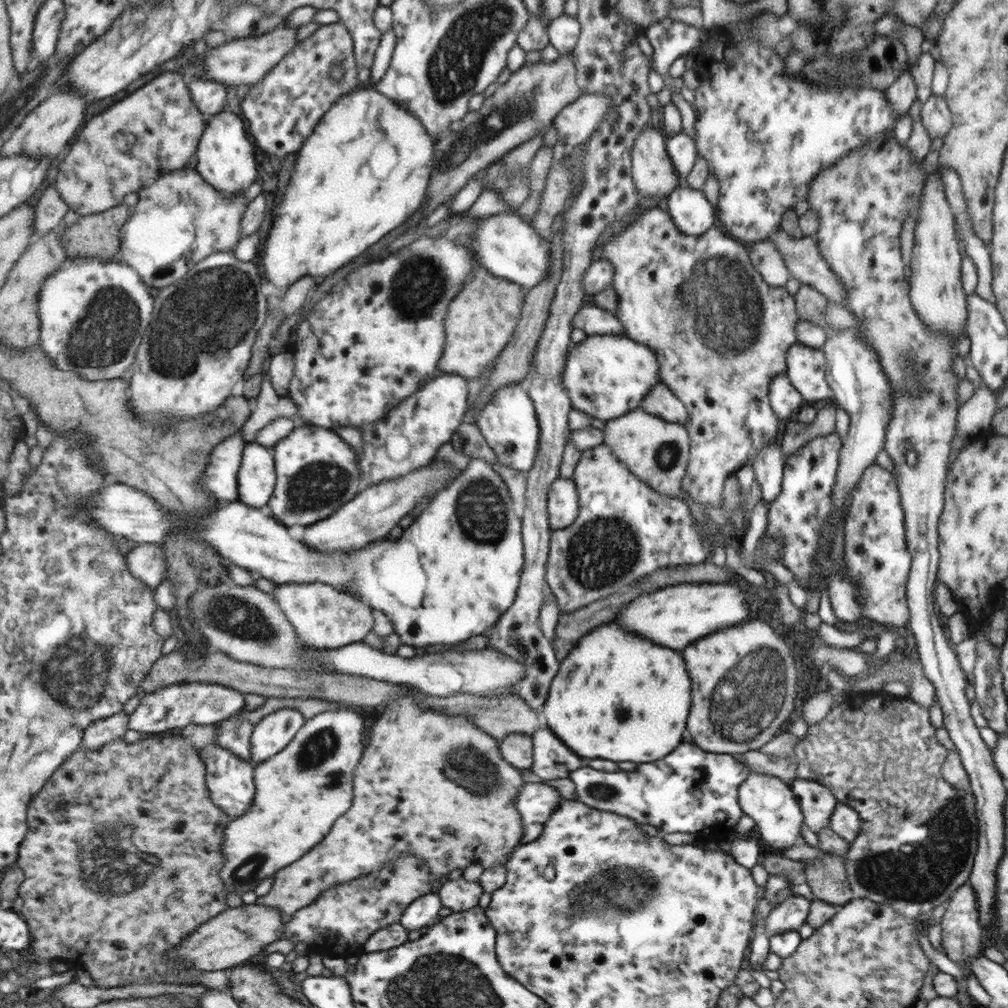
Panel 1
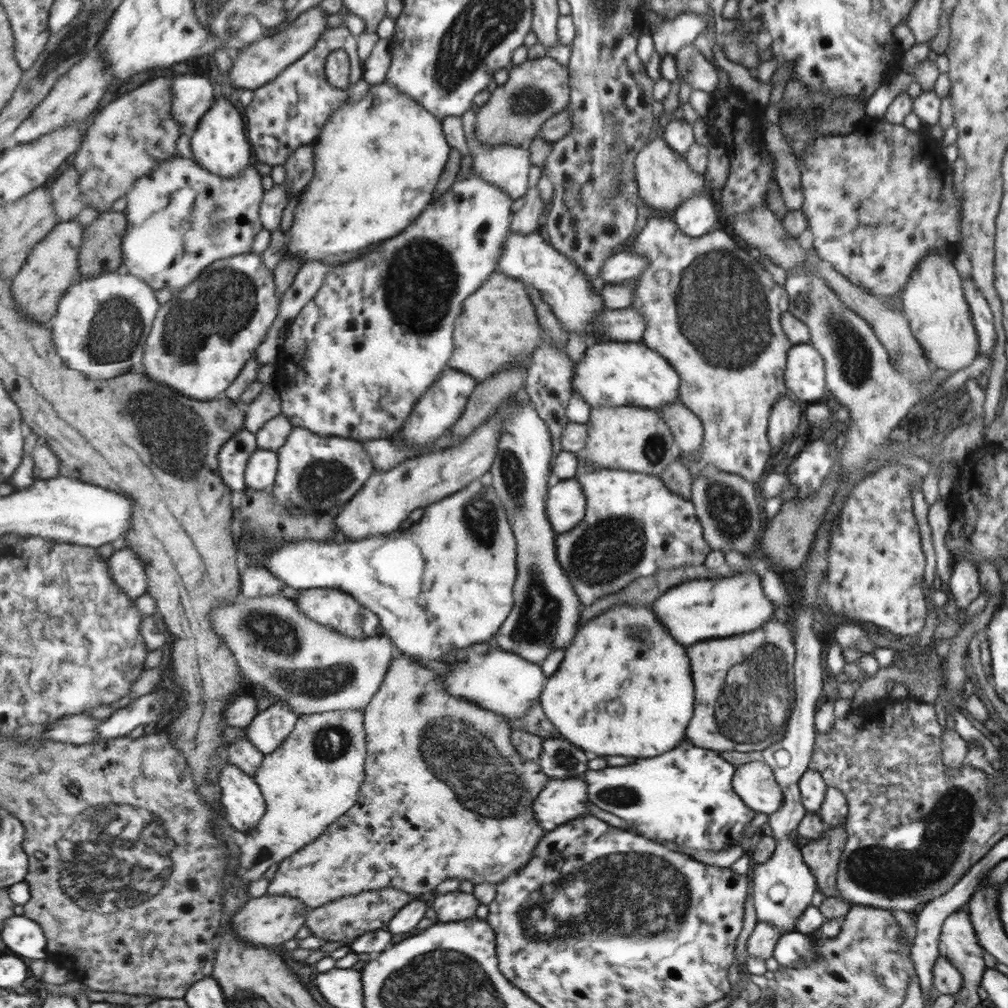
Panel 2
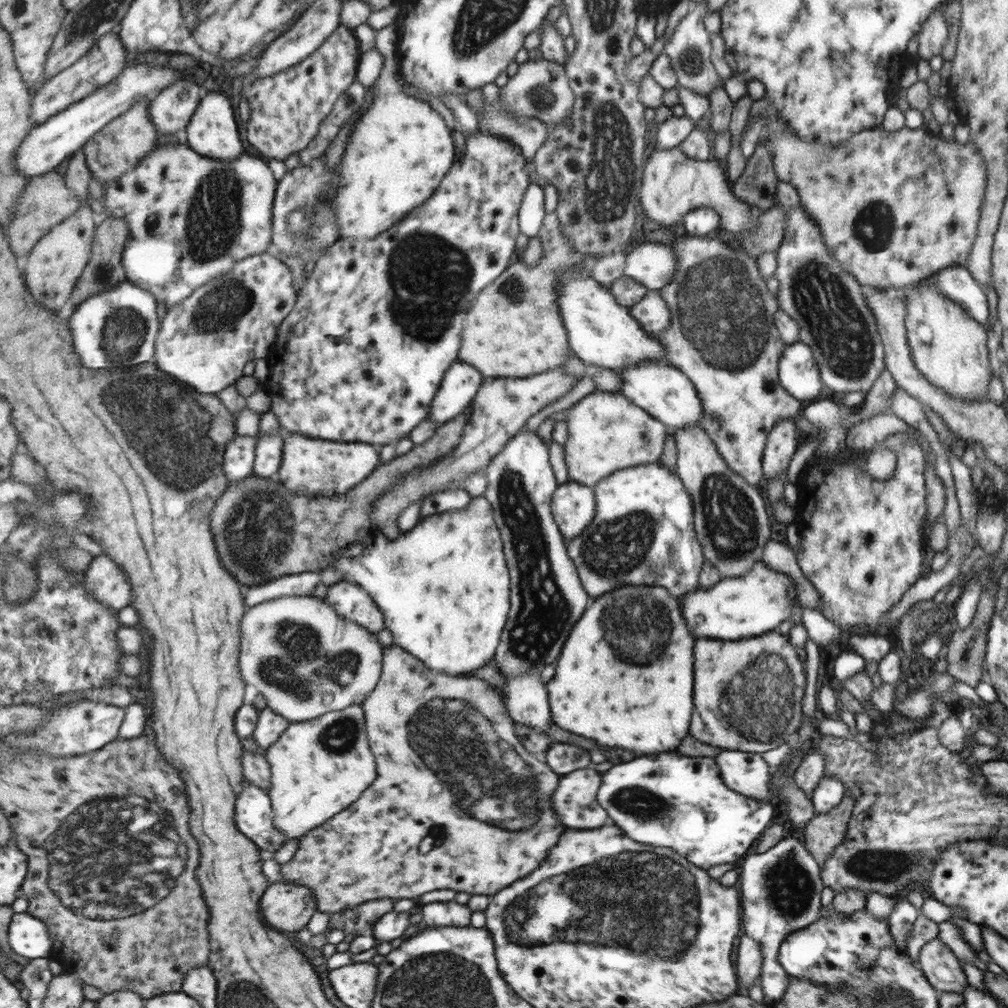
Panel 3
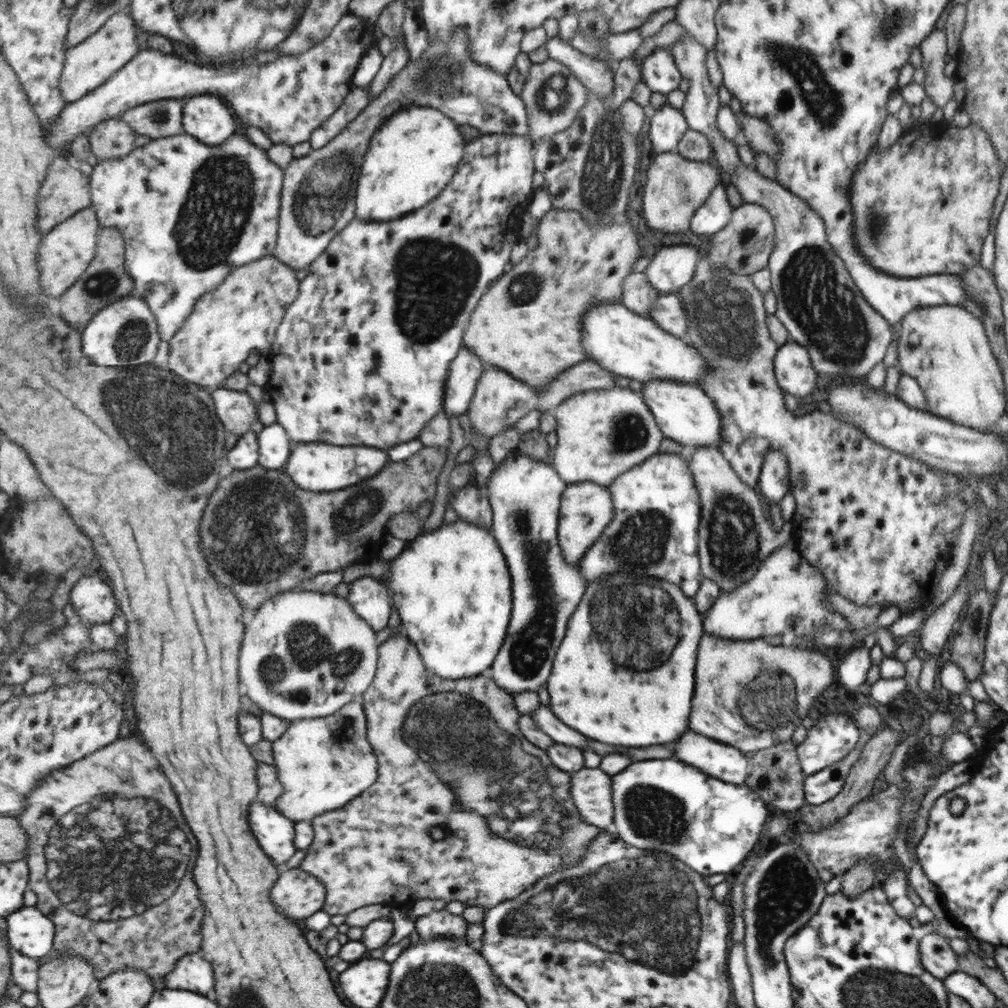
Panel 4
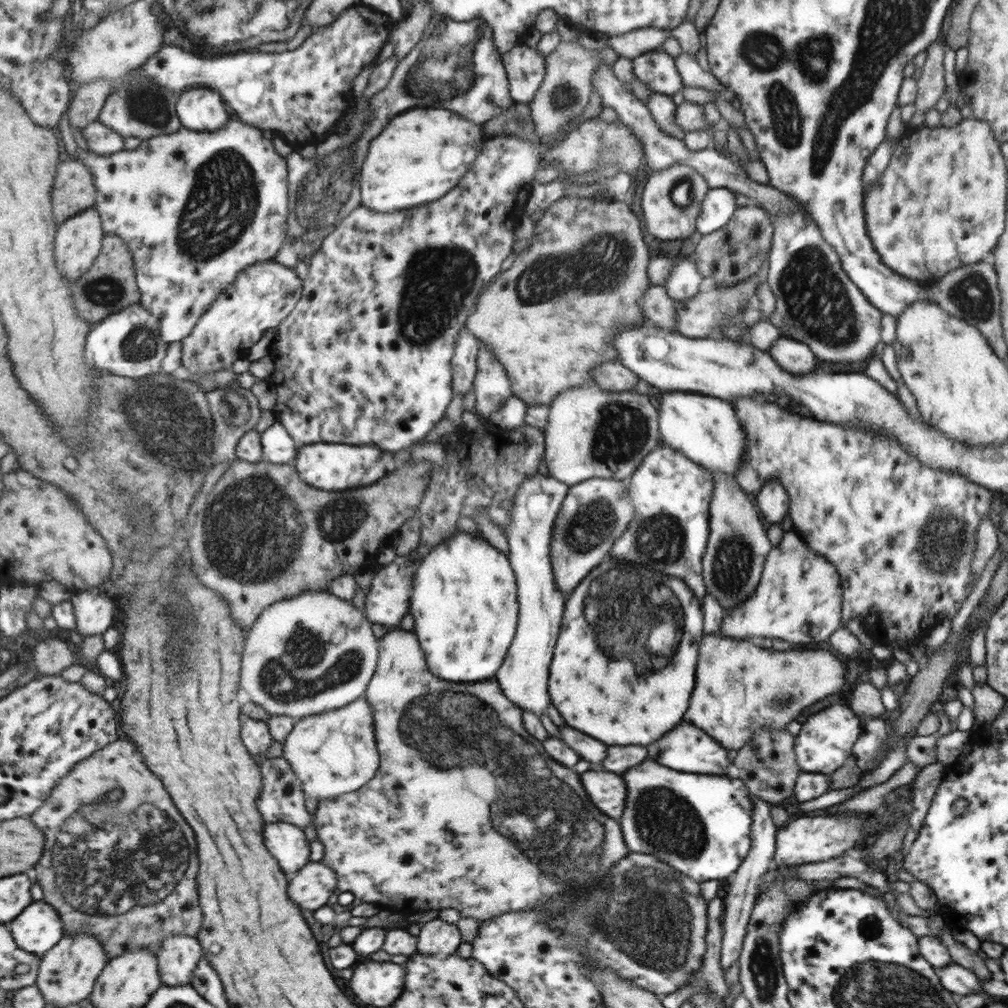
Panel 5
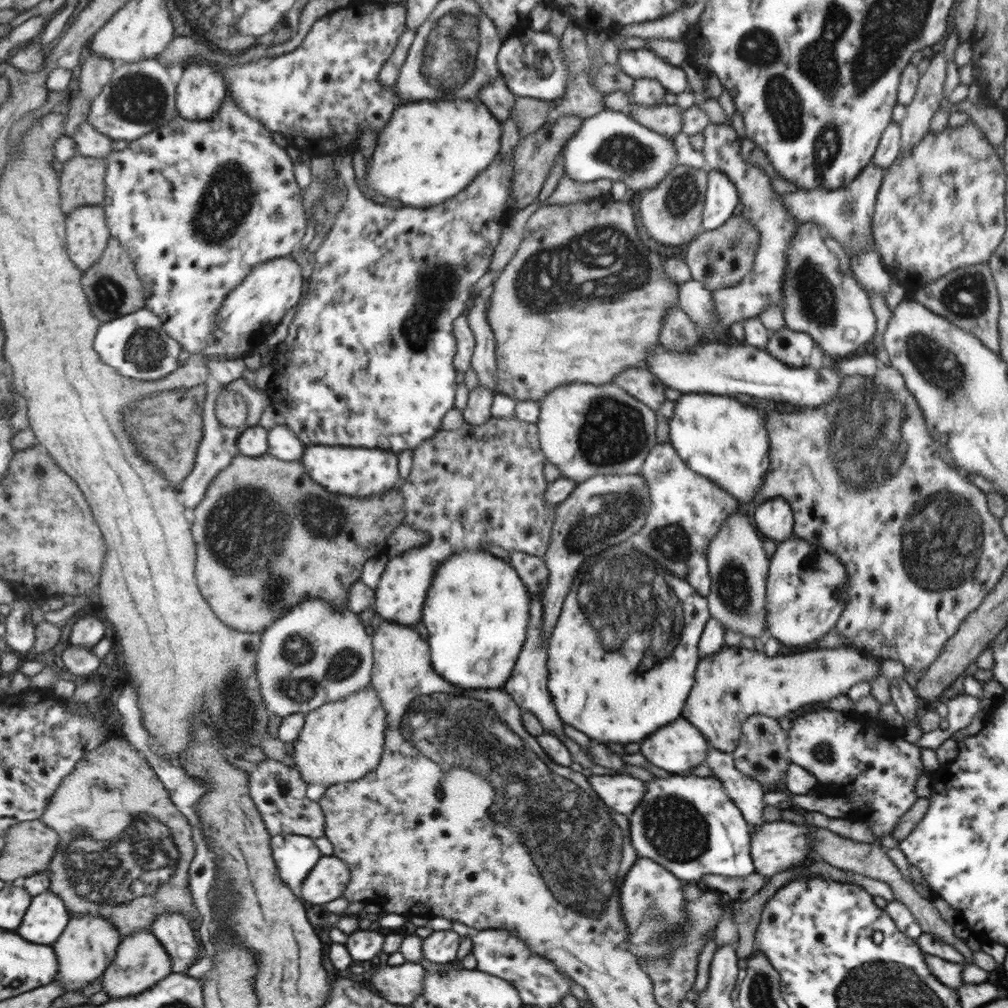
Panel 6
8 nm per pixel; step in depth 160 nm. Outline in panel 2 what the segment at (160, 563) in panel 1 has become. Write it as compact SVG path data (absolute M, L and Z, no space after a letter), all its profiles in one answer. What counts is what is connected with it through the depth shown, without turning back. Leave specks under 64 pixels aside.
M128 548L115 551L108 558L108 562L112 576L117 578L117 585L129 594L129 599L137 601L141 596L148 593L148 571L145 568L145 562L137 557L135 551Z

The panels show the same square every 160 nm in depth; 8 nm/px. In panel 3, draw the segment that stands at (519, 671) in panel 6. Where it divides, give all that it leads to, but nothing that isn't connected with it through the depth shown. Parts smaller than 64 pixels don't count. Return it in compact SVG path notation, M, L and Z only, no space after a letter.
M523 428L508 440L505 447L484 468L486 488L482 496L490 504L511 576L511 608L509 616L506 616L505 628L500 634L494 657L497 671L504 676L539 675L545 664L557 660L571 626L574 626L583 614L590 599L581 585L571 558L568 557L567 543L549 512L550 500L558 485L549 458L549 441L539 438L536 431L527 431Z

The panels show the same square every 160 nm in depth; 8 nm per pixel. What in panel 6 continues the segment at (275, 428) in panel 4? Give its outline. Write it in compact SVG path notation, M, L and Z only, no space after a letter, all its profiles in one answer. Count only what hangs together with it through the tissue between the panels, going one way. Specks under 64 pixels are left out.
M279 424L270 430L268 441L268 452L286 461L301 461L307 447L286 424Z

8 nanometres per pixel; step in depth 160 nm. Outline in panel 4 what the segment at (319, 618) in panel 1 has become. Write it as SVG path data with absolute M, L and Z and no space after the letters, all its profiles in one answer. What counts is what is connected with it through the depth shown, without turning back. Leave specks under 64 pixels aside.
M362 577L353 582L347 595L358 613L376 630L387 628L391 620L392 600L389 588L374 578Z

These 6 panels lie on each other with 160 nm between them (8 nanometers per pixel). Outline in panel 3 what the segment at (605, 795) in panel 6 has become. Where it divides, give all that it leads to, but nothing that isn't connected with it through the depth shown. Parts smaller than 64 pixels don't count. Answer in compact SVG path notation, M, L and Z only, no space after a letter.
M593 766L560 775L557 789L552 793L552 807L555 809L557 820L566 828L579 830L599 828L608 823L608 815L598 801L599 782L601 782L599 778L601 776L593 770Z

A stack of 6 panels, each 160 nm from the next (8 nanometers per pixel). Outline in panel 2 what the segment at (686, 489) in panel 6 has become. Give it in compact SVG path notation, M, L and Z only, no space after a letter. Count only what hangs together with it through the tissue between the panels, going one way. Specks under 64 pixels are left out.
M579 460L576 468L576 480L585 488L589 496L589 512L585 520L577 524L572 531L557 533L555 537L556 558L564 572L569 572L569 584L583 606L593 604L595 600L613 594L639 578L651 576L657 568L671 570L675 566L699 566L707 559L711 548L705 540L703 526L699 525L691 501L672 493L663 485L658 476L626 471L625 469L588 466L588 462Z

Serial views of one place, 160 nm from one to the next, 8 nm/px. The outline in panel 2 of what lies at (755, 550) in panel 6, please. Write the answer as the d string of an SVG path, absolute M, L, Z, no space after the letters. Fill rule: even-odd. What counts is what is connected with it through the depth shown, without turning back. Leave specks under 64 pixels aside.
M678 401L661 407L659 415L672 429L681 454L700 455L700 446L704 440L700 417ZM707 463L696 475L691 477L690 501L699 525L703 526L705 540L711 551L738 552L741 555L751 554L759 532L761 532L761 510L755 488L748 480L739 478L737 473L723 472Z

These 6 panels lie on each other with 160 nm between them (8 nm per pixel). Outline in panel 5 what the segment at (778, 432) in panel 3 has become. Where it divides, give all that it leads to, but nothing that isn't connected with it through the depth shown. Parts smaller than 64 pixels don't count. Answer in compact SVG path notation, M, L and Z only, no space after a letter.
M776 478L766 480L755 496L756 504L766 523L780 525L783 517L789 512L789 500L779 481Z

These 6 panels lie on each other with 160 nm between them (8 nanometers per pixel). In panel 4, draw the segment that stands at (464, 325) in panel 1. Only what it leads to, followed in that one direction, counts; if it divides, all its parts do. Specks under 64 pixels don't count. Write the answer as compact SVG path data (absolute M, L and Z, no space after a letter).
M549 209L546 214L536 220L539 227L538 237L543 238L541 244L549 244L549 254L545 262L545 254L537 254L533 264L533 274L539 280L539 292L535 298L523 306L511 300L509 284L513 276L519 274L519 264L512 265L505 276L494 280L489 292L481 296L481 304L477 304L477 312L473 312L473 320L469 320L469 328L465 328L465 346L485 361L486 365L494 366L511 377L523 381L533 388L544 390L549 383L569 367L585 361L588 353L583 347L583 333L581 332L581 316L585 315L596 304L619 303L623 294L624 280L631 273L633 262L639 258L639 246L633 232L633 226L627 217L612 220L604 225L592 225L574 210Z

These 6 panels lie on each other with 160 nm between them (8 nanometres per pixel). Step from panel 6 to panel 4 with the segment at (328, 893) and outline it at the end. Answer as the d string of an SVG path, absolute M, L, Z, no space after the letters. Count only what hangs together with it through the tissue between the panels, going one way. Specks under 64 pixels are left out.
M299 866L282 870L272 888L272 899L279 912L295 920L308 919L319 912L327 895L325 883Z

